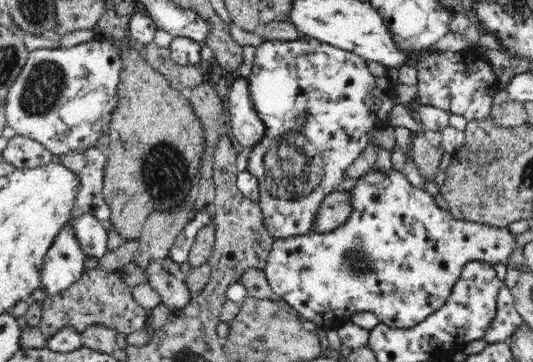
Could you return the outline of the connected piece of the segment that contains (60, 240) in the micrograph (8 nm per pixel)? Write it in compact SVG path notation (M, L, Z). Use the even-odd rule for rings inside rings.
M77 207L73 208L73 218L59 232L44 256L40 285L31 293L30 302L41 303L48 296L69 288L84 273L86 254L81 250L70 225L79 214Z

